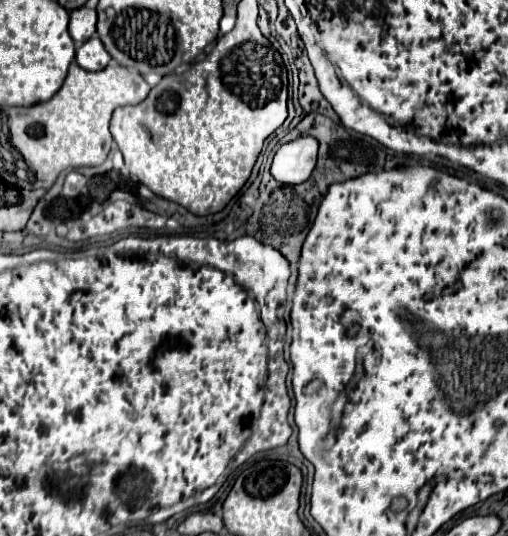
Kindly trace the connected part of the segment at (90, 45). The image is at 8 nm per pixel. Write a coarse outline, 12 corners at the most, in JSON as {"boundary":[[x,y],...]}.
{"boundary":[[98,37],[76,49],[76,63],[88,71],[104,69],[112,57]]}

